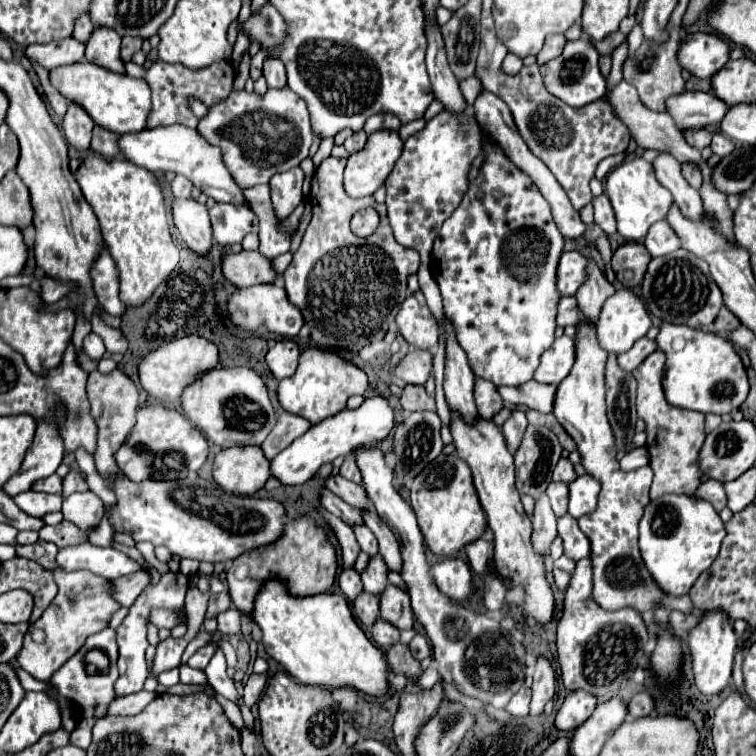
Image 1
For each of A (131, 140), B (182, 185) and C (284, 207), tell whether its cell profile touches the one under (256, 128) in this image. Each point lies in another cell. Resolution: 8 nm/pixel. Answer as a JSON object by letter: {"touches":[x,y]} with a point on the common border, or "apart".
{"A":{"touches":[221,157]},"B":"apart","C":{"touches":[281,172]}}

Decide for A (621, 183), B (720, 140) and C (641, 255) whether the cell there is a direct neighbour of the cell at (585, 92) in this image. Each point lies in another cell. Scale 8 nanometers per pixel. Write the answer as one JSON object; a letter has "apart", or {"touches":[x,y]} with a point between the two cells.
{"A":"apart","B":"apart","C":"apart"}

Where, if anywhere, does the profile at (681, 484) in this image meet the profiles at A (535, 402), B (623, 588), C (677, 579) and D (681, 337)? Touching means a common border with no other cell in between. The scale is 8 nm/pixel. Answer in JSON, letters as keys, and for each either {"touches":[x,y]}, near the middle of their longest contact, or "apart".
{"A":"apart","B":{"touches":[651,481]},"C":{"touches":[672,493]},"D":{"touches":[663,390]}}

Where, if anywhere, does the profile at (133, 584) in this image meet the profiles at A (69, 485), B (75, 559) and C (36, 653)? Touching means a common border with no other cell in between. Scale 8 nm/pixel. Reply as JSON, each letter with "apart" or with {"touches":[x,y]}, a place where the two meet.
{"A":"apart","B":{"touches":[129,573]},"C":{"touches":[113,596]}}

